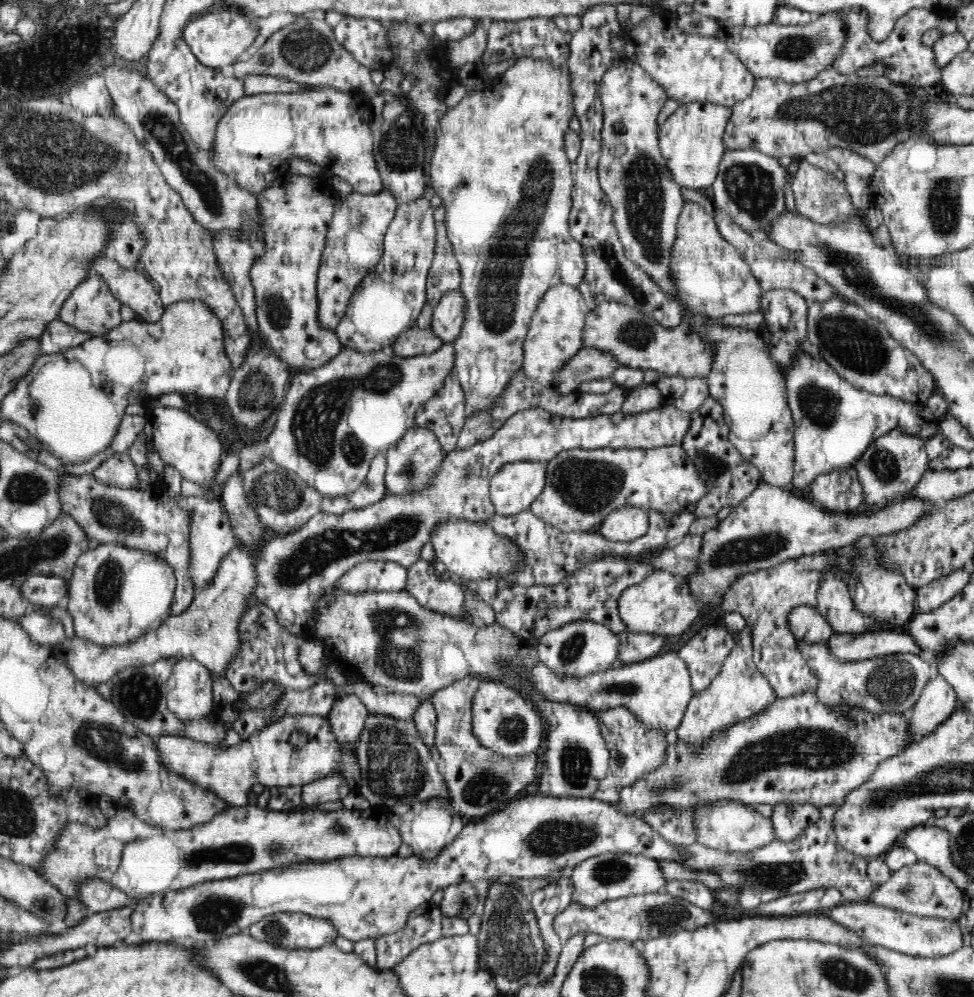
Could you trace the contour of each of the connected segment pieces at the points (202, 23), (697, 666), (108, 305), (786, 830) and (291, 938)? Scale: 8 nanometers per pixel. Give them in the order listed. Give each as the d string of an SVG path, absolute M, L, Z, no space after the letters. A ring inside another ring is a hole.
M215 9L207 13L206 16L200 16L197 20L192 20L186 26L184 38L202 64L219 70L223 66L236 63L238 56L254 44L258 34L260 34L259 26L254 20L250 20L250 18L238 12Z
M721 625L698 632L690 642L686 642L678 656L689 664L696 692L710 686L718 674L727 653L734 648L735 635Z
M87 276L68 295L58 318L92 337L102 336L122 322L121 305L98 276Z
M790 802L775 804L771 815L774 830L780 842L794 841L803 833L808 823L818 820L818 817L819 808L814 805Z
M274 913L249 926L250 935L276 947L290 950L325 947L338 936L329 921L299 913Z

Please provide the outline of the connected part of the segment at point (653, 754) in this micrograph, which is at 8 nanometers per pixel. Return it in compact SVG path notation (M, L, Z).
M623 707L597 712L596 717L599 720L601 735L611 757L606 778L599 782L598 790L592 797L600 800L600 802L614 805L619 800L619 792L622 788L634 784L634 781L643 777L647 772L658 768L663 763L668 742L666 741L665 732L644 727L630 711L623 710Z

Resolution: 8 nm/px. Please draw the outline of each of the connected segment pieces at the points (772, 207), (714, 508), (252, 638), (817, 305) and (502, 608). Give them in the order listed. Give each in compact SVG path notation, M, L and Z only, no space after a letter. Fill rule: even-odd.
M727 149L723 152L719 171L707 193L736 224L749 233L766 235L765 226L783 211L784 186L793 176L779 160L752 149Z
M709 398L704 404L690 413L691 421L689 432L680 442L690 459L700 470L701 476L712 483L713 490L705 499L701 499L694 514L696 517L714 516L723 506L734 508L742 503L749 495L754 493L761 482L761 474L758 468L750 462L745 462L741 452L729 440L729 427L726 423L723 406L716 399Z
M249 603L239 618L237 631L243 644L235 652L235 659L225 668L225 677L238 693L250 693L255 688L256 677L272 678L292 690L304 690L326 679L324 666L317 673L310 673L302 667L299 661L302 639L284 628L268 606Z
M838 296L832 297L830 300L822 301L822 302L810 302L807 301L807 340L814 344L816 348L818 348L818 352L823 357L823 360L826 360L826 363L836 370L836 373L842 378L844 378L849 384L852 384L856 389L866 391L868 393L879 395L879 396L888 396L888 397L895 397L896 399L902 399L904 401L920 401L920 398L923 397L929 397L932 394L940 393L940 388L938 387L938 384L936 384L936 380L933 378L932 374L929 371L926 371L923 366L920 366L920 361L916 360L916 356L912 355L908 349L902 350L902 345L892 337L892 335L888 332L888 329L886 328L886 325L882 322L880 322L877 318L871 317L870 315L866 314L866 311L861 306L858 306L856 303L852 303L849 301L846 301L844 298L840 298ZM898 350L902 350L902 352L906 352L906 360L908 360L908 364L910 364L910 372L906 370L906 376L902 374L902 376L894 376L892 374L892 364L896 362L896 358L900 356L898 354Z
M600 558L567 573L558 584L522 586L510 580L466 580L460 581L461 589L475 594L490 604L500 626L514 632L516 636L532 641L545 636L550 629L560 628L570 621L597 621L605 624L612 632L626 632L618 600L626 588L640 584L648 573L644 562L627 562L626 559Z

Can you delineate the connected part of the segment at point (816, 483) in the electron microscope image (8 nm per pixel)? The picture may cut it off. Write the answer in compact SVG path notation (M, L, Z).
M855 467L819 474L809 485L812 502L823 510L857 512L863 505L864 490Z

